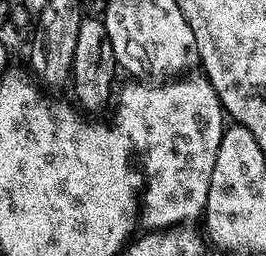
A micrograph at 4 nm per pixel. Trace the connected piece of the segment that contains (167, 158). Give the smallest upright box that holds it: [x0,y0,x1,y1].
[115,73,227,232]

